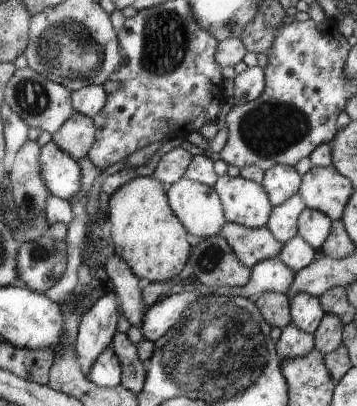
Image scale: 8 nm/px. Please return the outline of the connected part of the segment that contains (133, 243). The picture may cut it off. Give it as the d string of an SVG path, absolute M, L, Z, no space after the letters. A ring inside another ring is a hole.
M137 176L119 187L109 199L106 218L112 223L111 236L115 252L131 267L138 279L170 282L192 255L186 241L186 228L166 199L164 184L151 176Z

